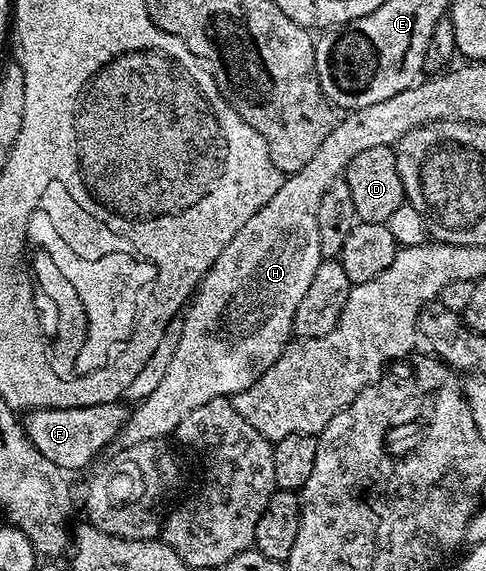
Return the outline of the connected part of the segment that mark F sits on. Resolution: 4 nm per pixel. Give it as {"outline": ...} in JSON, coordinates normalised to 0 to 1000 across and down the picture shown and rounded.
{"outline":[[[245,702],[214,704],[208,711],[163,711],[160,715],[68,716],[58,734],[47,734],[49,760],[103,806],[109,818],[132,823],[165,823],[198,802],[206,779],[220,767],[257,751],[267,723],[265,713],[247,711]]]}

